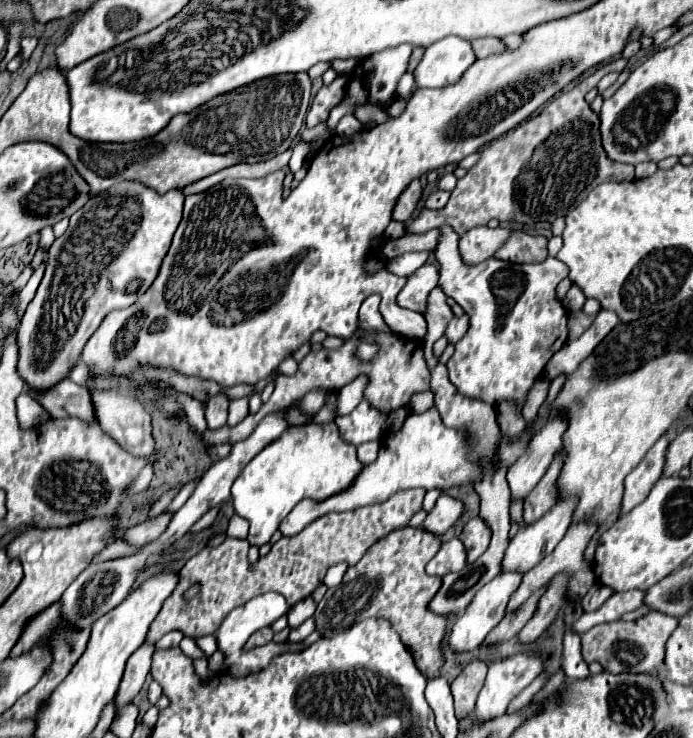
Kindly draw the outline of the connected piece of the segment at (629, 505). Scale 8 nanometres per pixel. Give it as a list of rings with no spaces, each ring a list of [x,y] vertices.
[[[661,437],[651,451],[643,457],[643,461],[627,475],[625,479],[625,495],[621,503],[619,515],[629,513],[635,505],[639,505],[655,485],[655,481],[663,475],[663,455],[667,451],[667,439]]]

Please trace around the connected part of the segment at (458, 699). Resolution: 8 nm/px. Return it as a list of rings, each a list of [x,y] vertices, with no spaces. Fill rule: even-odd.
[[[473,659],[463,667],[463,671],[451,681],[451,693],[455,699],[455,717],[463,719],[475,709],[475,699],[483,687],[487,665],[479,659]]]

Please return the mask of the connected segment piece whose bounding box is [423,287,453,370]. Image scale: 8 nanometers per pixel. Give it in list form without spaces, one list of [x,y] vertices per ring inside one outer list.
[[[435,287],[429,295],[429,311],[425,313],[425,319],[427,319],[429,327],[427,327],[427,335],[423,339],[424,355],[429,370],[439,363],[438,358],[433,355],[433,343],[443,335],[443,329],[445,329],[447,321],[453,317],[453,311],[447,305],[446,299],[447,296],[443,295],[443,291],[439,291],[439,287]]]

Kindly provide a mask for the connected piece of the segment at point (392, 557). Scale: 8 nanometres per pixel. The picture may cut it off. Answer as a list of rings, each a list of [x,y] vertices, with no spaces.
[[[399,529],[389,533],[387,537],[379,539],[375,545],[371,545],[371,549],[361,557],[359,563],[351,565],[343,577],[343,583],[329,589],[327,595],[319,601],[317,611],[315,611],[315,631],[321,633],[321,637],[333,637],[339,631],[347,631],[351,625],[361,623],[369,617],[381,617],[387,619],[391,623],[391,627],[397,631],[397,635],[401,637],[403,645],[407,647],[407,651],[411,653],[415,667],[419,669],[419,673],[425,679],[435,679],[439,677],[439,669],[445,663],[443,657],[443,639],[447,635],[447,615],[437,615],[431,609],[427,609],[429,601],[435,597],[435,593],[441,587],[441,577],[429,577],[425,573],[425,565],[427,561],[439,551],[441,547],[441,537],[437,535],[427,535],[427,531],[419,531],[417,529]]]

